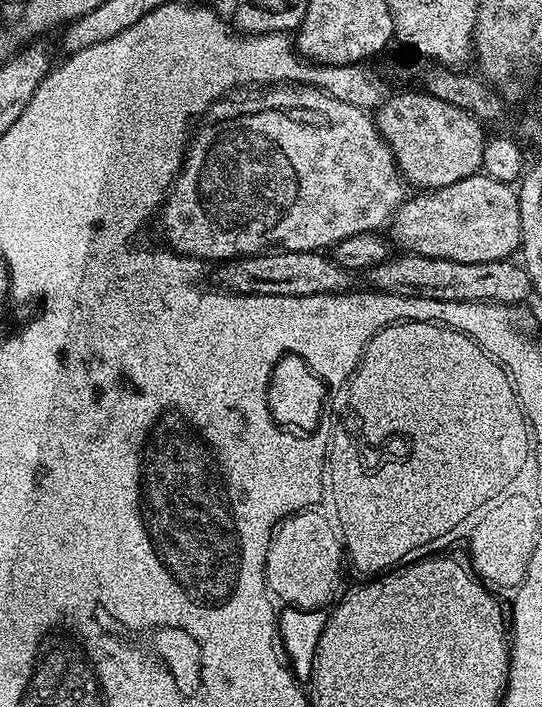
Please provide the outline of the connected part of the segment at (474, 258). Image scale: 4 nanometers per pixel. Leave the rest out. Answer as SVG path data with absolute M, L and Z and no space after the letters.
M477 174L470 178L462 178L462 182L454 182L445 188L433 188L421 191L416 197L405 199L399 210L392 215L390 240L397 249L414 256L430 258L446 258L450 262L494 262L506 260L521 251L522 218L518 202L517 189L506 182L498 182L494 178Z

